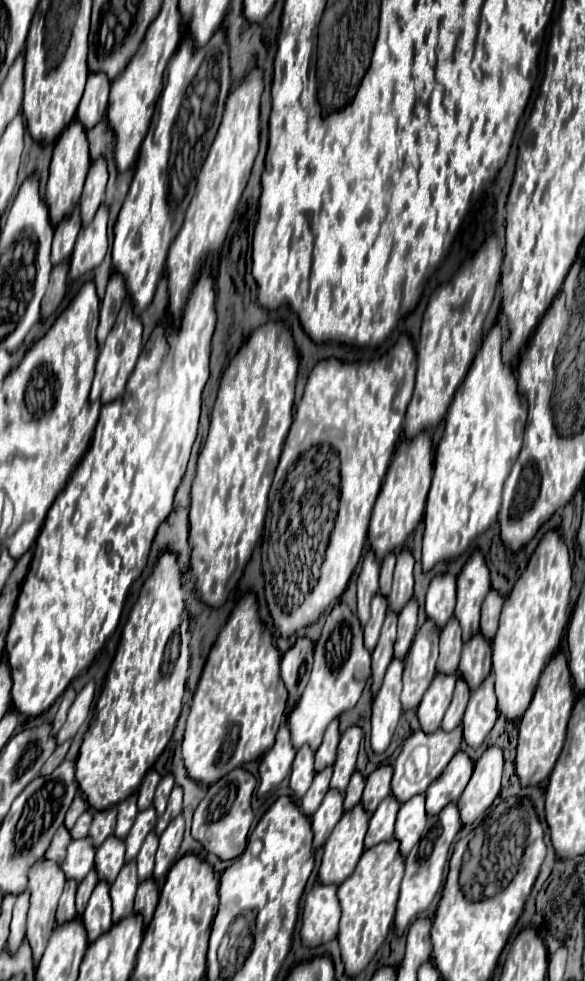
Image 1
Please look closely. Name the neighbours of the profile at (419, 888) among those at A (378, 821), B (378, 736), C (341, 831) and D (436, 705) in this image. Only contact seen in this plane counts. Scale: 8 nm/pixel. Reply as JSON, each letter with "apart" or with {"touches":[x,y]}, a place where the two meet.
{"A":"apart","B":"apart","C":"apart","D":"apart"}

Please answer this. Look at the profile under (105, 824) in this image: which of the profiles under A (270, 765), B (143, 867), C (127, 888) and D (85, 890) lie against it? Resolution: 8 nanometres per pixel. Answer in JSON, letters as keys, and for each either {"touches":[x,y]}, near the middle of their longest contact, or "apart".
{"A":"apart","B":"apart","C":"apart","D":"apart"}

